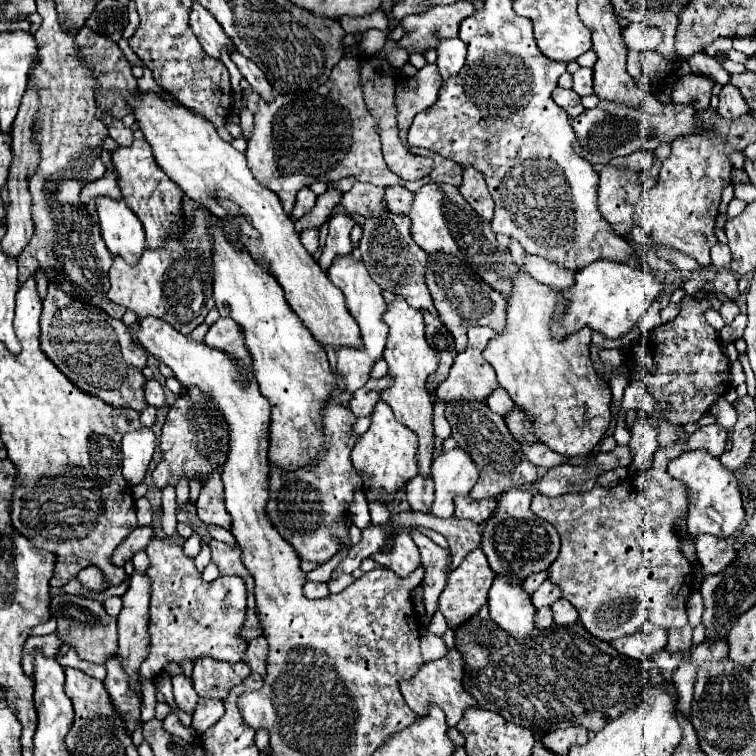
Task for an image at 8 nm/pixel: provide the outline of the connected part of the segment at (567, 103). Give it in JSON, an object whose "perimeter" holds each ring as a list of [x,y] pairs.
{"perimeter":[[[555,88],[553,90],[553,100],[557,106],[561,106],[569,116],[579,116],[585,108],[581,106],[581,98],[573,90],[565,88]]]}

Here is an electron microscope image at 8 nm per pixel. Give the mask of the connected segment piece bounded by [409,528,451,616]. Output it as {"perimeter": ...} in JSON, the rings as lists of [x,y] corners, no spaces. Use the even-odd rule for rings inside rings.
{"perimeter":[[[411,528],[409,534],[411,534],[411,538],[415,540],[415,544],[417,544],[419,552],[421,552],[421,562],[425,564],[425,580],[423,580],[425,594],[423,594],[423,602],[425,602],[427,614],[433,616],[433,612],[437,610],[439,594],[443,592],[443,588],[447,584],[445,568],[449,566],[451,558],[443,548],[439,548],[433,540],[429,540],[417,528]]]}

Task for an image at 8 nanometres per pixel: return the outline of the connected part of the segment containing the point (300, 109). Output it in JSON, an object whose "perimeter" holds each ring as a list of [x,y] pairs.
{"perimeter":[[[343,56],[333,66],[329,80],[321,88],[317,88],[313,96],[279,94],[271,102],[259,98],[245,156],[255,178],[279,196],[287,214],[291,212],[301,188],[313,182],[333,184],[347,176],[375,186],[401,184],[411,192],[421,188],[425,182],[447,182],[453,186],[461,184],[461,166],[425,148],[423,156],[433,158],[433,169],[429,176],[417,182],[409,182],[389,170],[379,148],[377,118],[373,118],[363,98],[359,58],[347,56]]]}

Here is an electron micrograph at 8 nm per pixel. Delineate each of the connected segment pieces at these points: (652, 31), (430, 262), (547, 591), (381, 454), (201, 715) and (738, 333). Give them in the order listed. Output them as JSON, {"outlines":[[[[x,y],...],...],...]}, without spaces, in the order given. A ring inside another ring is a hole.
{"outlines":[[[[629,24],[623,30],[623,40],[629,50],[655,50],[663,42],[663,32],[645,24]]],[[[435,252],[427,256],[427,272],[425,272],[425,284],[431,292],[431,298],[435,302],[437,314],[441,322],[447,326],[447,330],[455,338],[455,348],[461,352],[467,344],[467,330],[471,326],[489,326],[497,330],[499,334],[505,328],[505,298],[495,292],[487,282],[481,280],[473,268],[467,268],[463,262],[457,260],[457,256],[445,256],[443,252]]],[[[545,580],[545,582],[539,586],[539,590],[531,596],[531,602],[533,602],[535,608],[543,608],[543,606],[551,606],[551,604],[553,604],[555,600],[559,600],[559,598],[561,598],[559,586],[555,586],[553,582]]],[[[383,400],[377,402],[373,414],[371,414],[371,426],[365,434],[359,436],[351,460],[357,470],[363,472],[363,488],[369,500],[381,500],[391,502],[393,492],[401,488],[407,480],[411,480],[417,474],[417,436],[413,430],[405,428],[405,424],[397,422],[389,404]]],[[[199,698],[197,708],[193,712],[193,728],[203,734],[207,728],[211,728],[217,720],[221,720],[221,716],[225,714],[225,706],[221,700],[213,700],[213,698]]],[[[739,314],[731,324],[727,324],[725,328],[721,328],[721,340],[723,342],[733,342],[733,340],[739,340],[743,336],[743,330],[745,330],[745,324],[747,324],[747,314]]]]}

